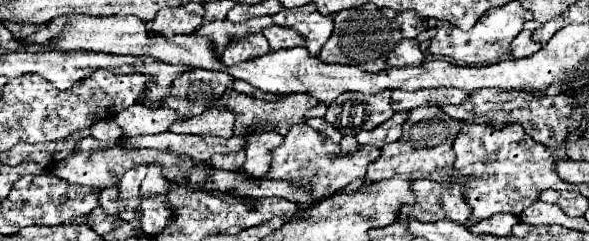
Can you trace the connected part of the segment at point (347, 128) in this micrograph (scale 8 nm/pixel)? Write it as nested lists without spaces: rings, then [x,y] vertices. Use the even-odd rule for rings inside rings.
[[[391,91],[375,95],[343,93],[329,105],[325,121],[329,121],[343,135],[357,135],[363,129],[375,129],[375,125],[381,125],[395,115],[389,99]]]

